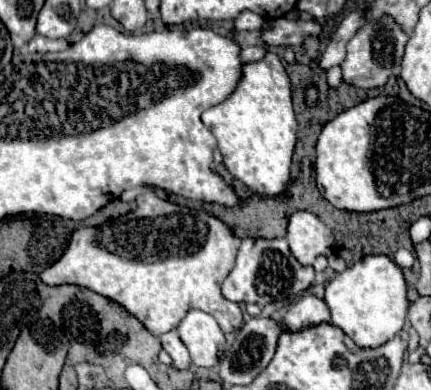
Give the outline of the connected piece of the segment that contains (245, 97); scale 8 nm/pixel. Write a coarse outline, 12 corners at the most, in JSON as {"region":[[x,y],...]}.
{"region":[[277,54],[201,120],[231,176],[285,190],[297,140]]}

